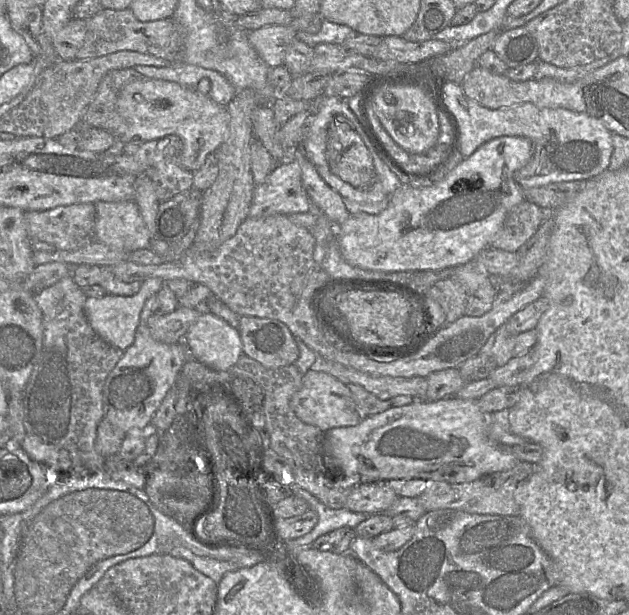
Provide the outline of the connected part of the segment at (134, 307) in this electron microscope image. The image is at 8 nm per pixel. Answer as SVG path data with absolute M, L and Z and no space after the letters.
M149 278L142 283L139 292L133 296L88 297L85 301L85 312L91 327L102 340L125 351L134 342L145 302L151 296L157 295L164 283L161 278Z

